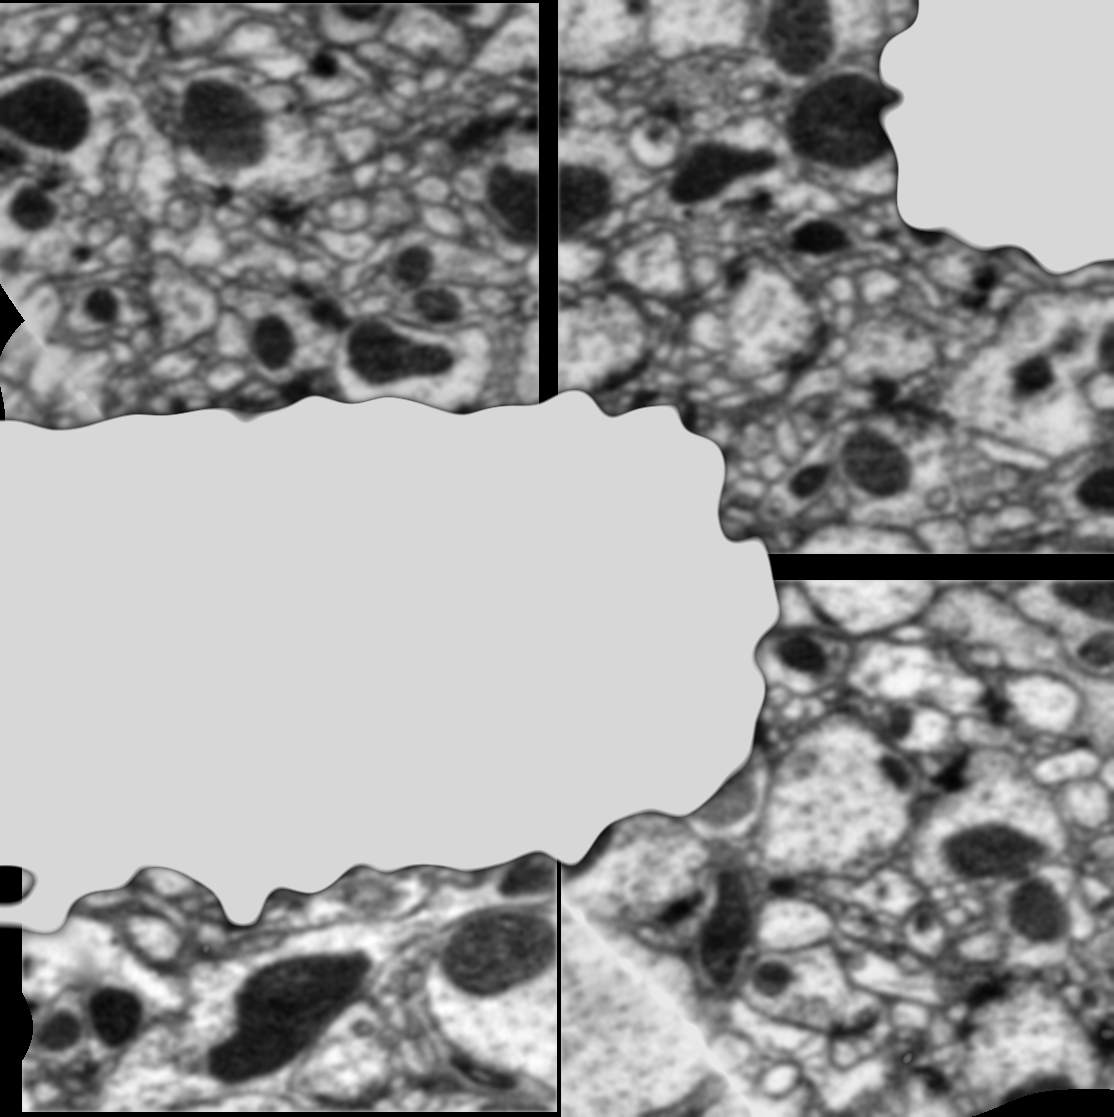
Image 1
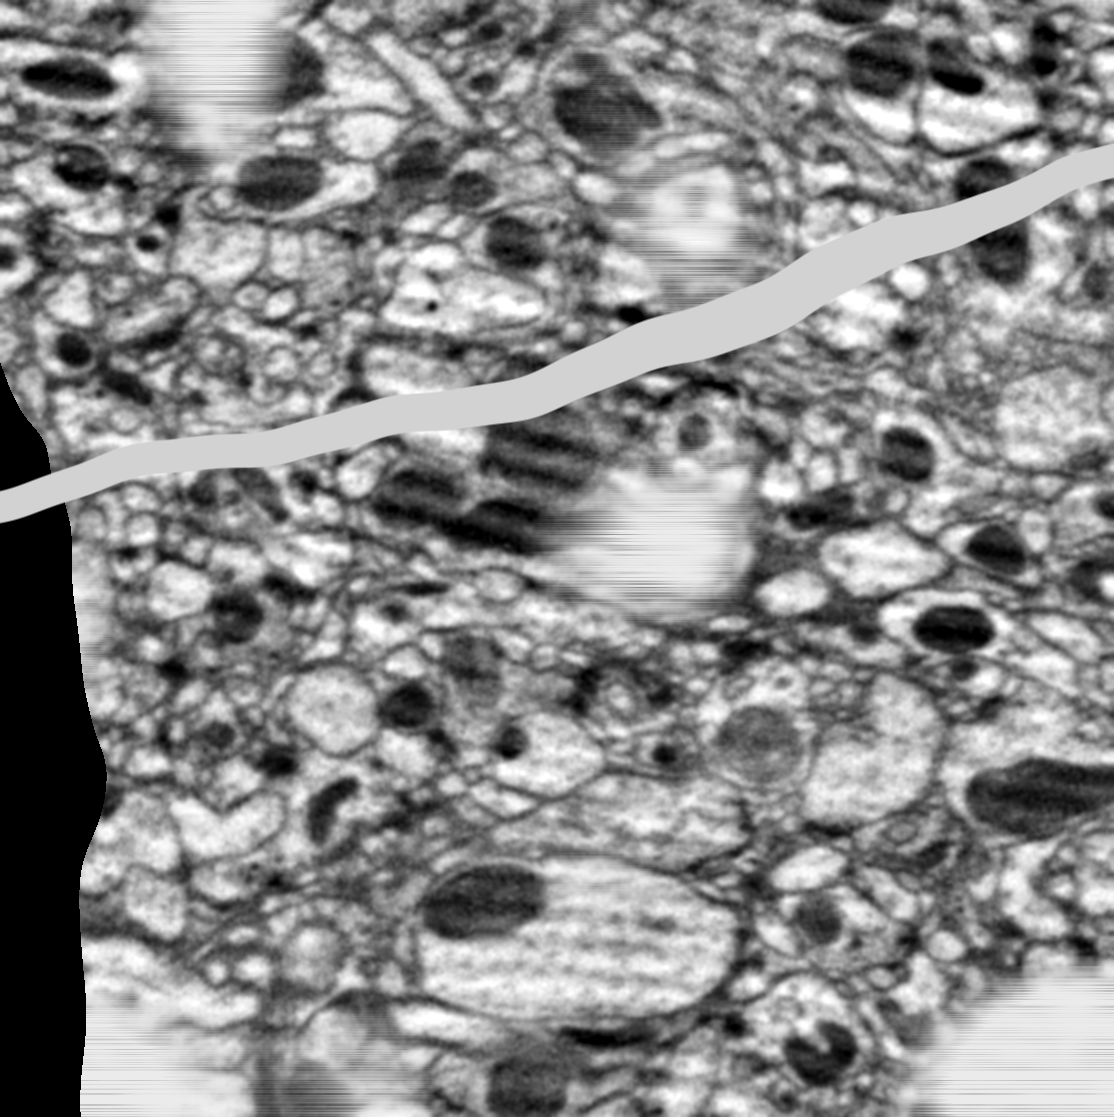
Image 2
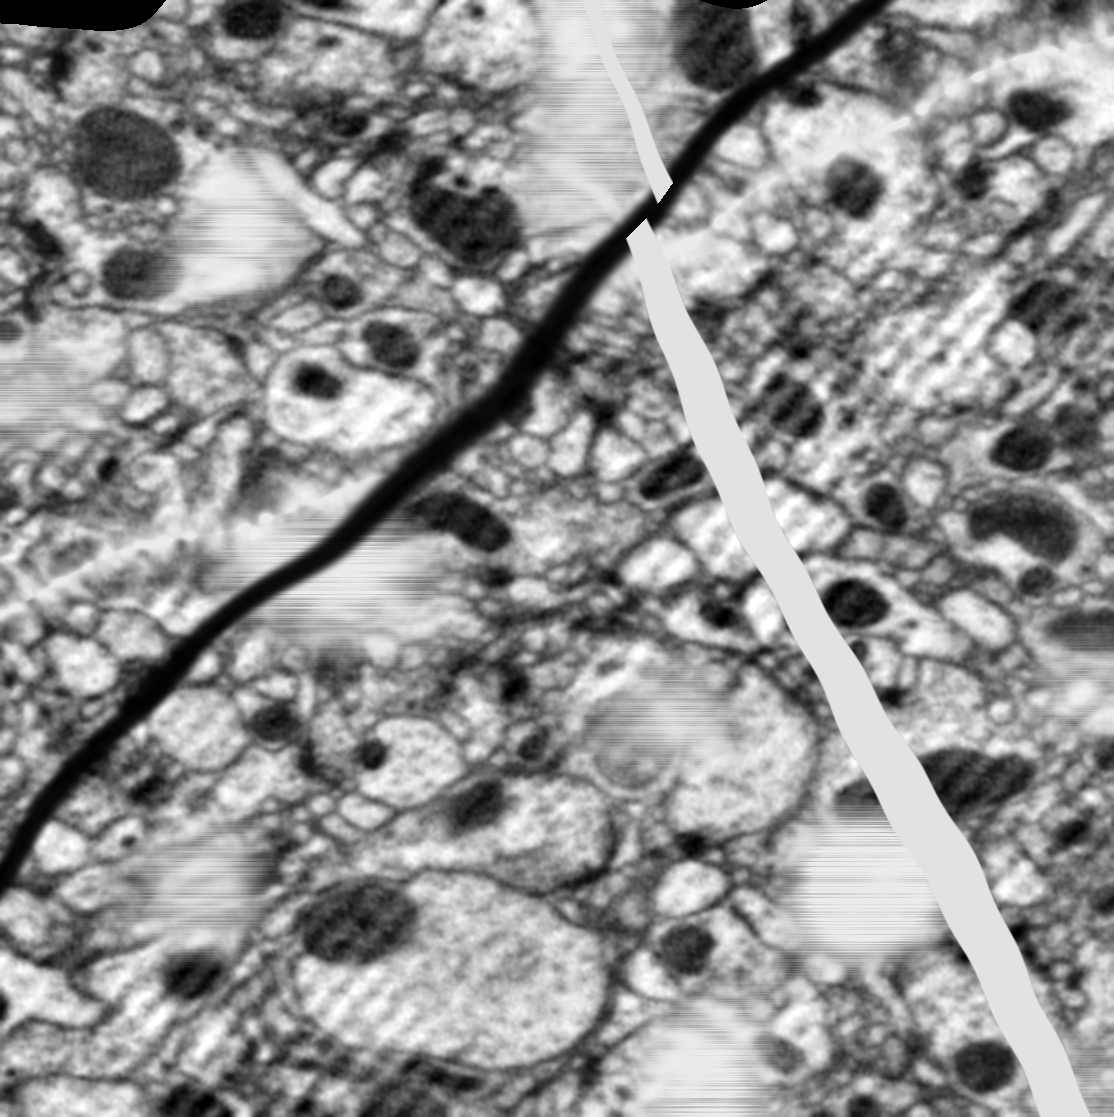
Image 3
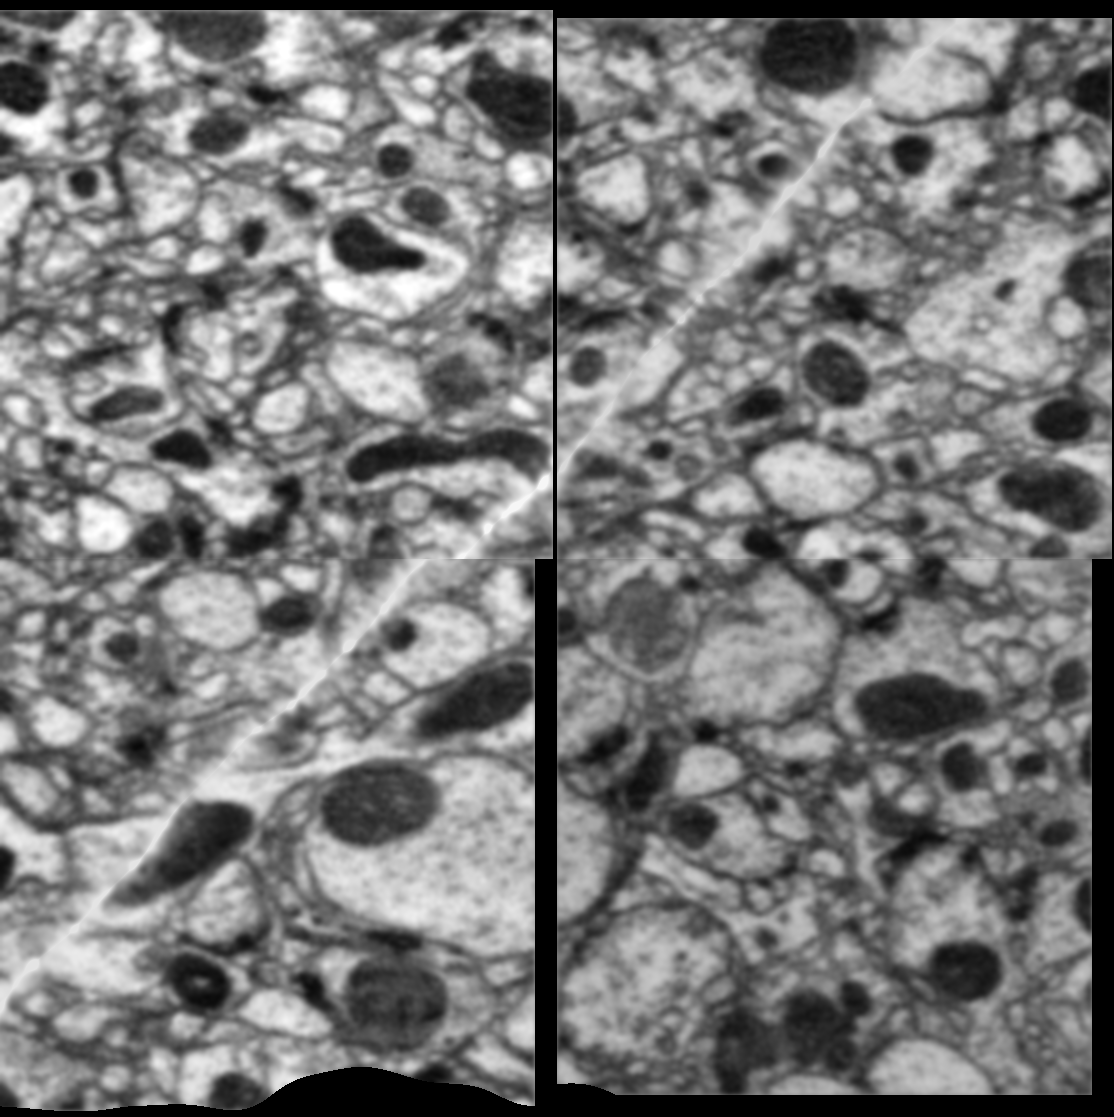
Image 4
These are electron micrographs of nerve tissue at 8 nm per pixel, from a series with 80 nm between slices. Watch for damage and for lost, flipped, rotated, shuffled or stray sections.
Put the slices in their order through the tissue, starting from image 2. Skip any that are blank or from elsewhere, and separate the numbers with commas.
2, 3, 4, 1

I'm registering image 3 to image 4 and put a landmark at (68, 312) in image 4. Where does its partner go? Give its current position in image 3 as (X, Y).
(7, 465)

